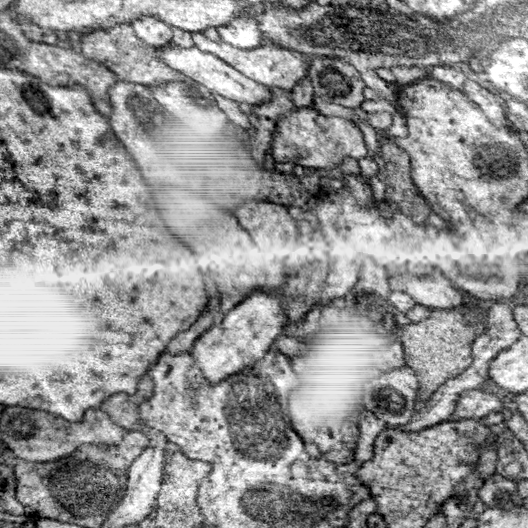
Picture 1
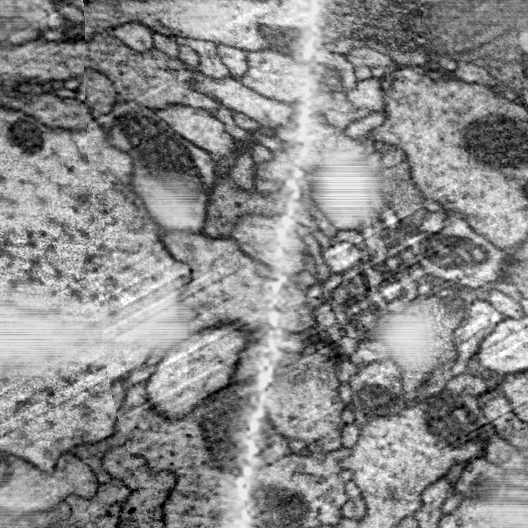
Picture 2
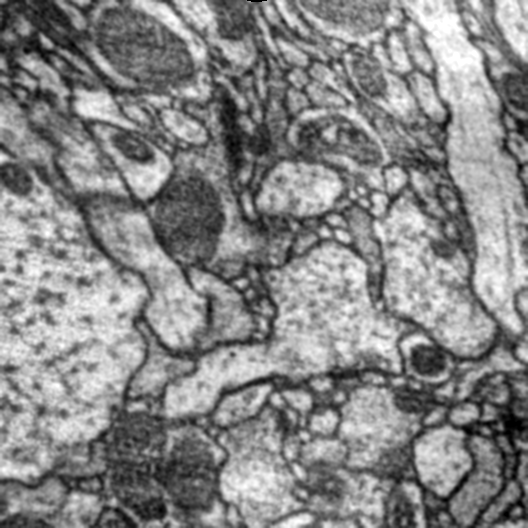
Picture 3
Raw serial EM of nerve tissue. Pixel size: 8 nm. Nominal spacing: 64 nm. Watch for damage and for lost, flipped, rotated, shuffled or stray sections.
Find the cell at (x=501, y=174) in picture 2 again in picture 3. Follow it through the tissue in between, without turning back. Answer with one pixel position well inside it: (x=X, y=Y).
(x=427, y=279)

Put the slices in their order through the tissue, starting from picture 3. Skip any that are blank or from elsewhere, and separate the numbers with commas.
3, 1, 2

